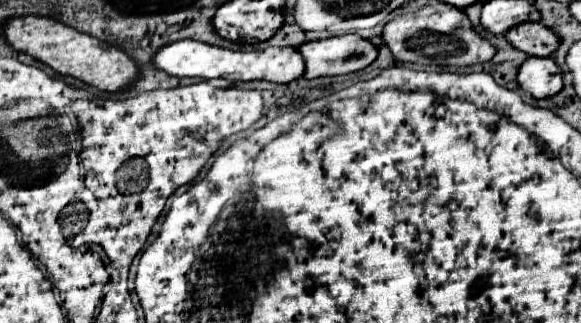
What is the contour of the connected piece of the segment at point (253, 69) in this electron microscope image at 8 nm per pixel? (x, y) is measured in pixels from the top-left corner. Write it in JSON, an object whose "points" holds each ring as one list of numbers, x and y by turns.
{"points":[[178,40,170,42,154,52,152,64,156,70,162,70,178,78,226,78,226,80,268,80,286,84,304,74,304,60,296,48,266,48,256,52,234,52,228,48,210,46,196,40]]}

